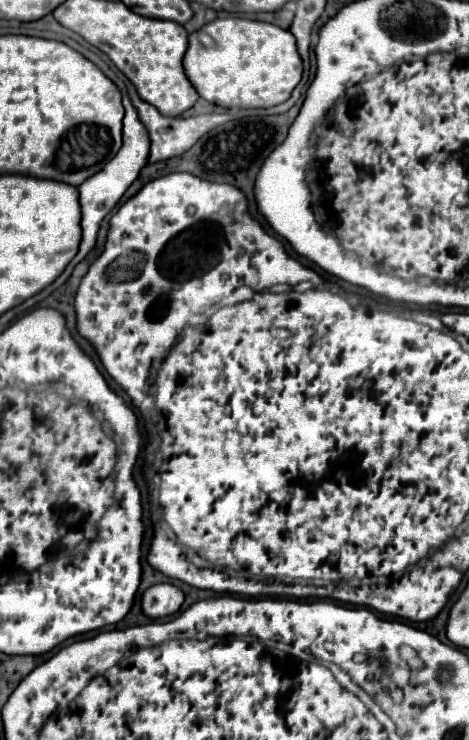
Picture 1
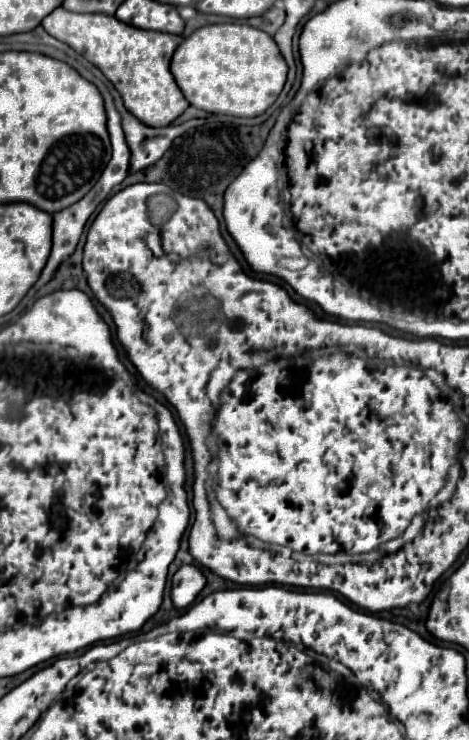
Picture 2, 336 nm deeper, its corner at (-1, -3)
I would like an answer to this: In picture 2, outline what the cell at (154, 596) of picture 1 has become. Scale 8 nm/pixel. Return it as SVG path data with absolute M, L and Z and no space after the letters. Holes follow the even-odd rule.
M182 565L174 577L172 577L172 601L176 607L188 607L202 587L206 585L206 579L202 571L196 565Z

